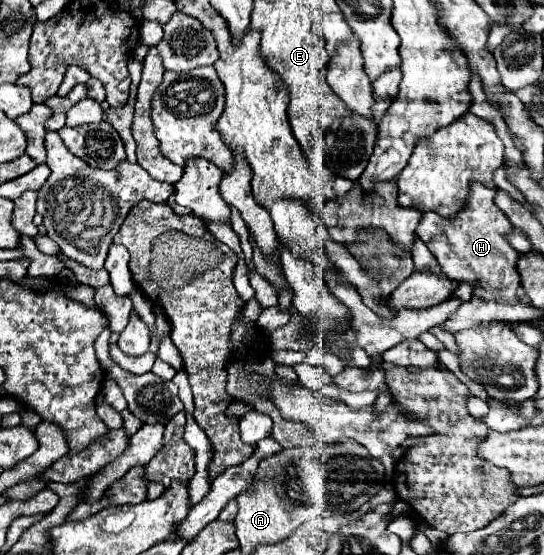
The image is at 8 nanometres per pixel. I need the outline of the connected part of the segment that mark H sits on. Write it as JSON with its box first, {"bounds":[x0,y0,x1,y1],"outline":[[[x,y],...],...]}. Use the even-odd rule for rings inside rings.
{"bounds":[416,183,520,303],"outline":[[[482,183],[470,185],[470,197],[466,205],[454,217],[442,217],[438,213],[424,213],[418,223],[416,235],[426,243],[432,255],[438,259],[442,271],[454,281],[466,281],[479,287],[479,296],[485,299],[505,300],[513,303],[517,300],[516,289],[510,283],[520,283],[516,261],[520,253],[508,245],[504,233],[512,231],[508,217],[494,205],[494,189],[488,189]],[[488,287],[488,288],[483,288]],[[502,287],[508,287],[504,290]]]}

